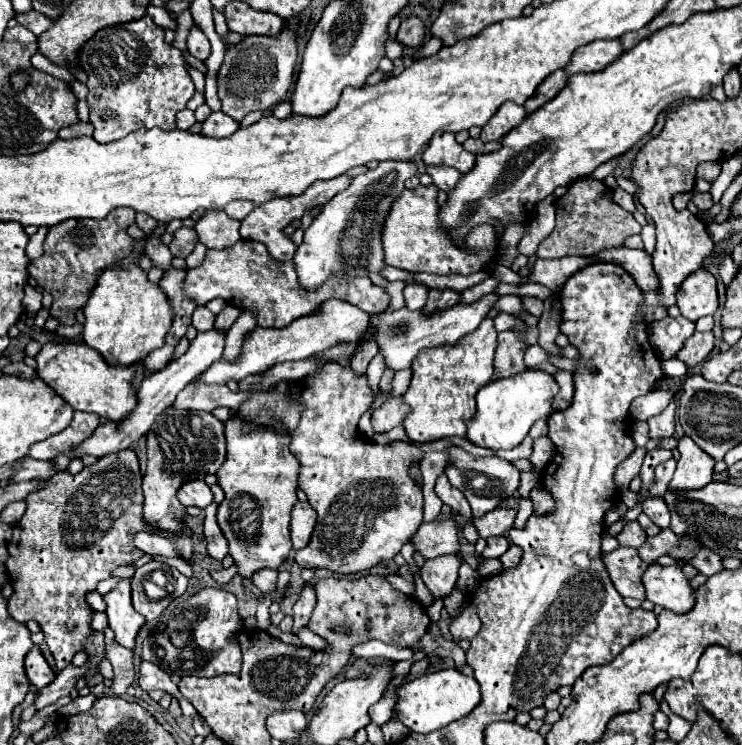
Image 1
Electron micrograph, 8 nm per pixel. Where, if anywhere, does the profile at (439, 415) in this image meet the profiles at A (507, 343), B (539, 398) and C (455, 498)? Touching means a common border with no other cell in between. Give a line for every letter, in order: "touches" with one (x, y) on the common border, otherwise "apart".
A: touches (494, 355)
B: touches (475, 408)
C: apart

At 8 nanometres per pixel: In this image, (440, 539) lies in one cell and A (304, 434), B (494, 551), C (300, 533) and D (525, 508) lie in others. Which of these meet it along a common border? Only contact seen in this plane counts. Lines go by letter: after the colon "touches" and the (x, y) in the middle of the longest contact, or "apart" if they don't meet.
A: touches (416, 530)
B: apart
C: apart
D: apart

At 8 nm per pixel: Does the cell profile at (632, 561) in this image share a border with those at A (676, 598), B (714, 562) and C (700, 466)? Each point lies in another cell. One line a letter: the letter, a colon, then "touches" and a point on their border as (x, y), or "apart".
A: touches (643, 583)
B: apart
C: apart

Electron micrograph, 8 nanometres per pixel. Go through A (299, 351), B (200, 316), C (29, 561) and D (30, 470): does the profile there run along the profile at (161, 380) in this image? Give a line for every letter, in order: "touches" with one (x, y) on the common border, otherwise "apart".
A: touches (209, 367)
B: touches (206, 331)
C: touches (114, 452)
D: touches (54, 466)

